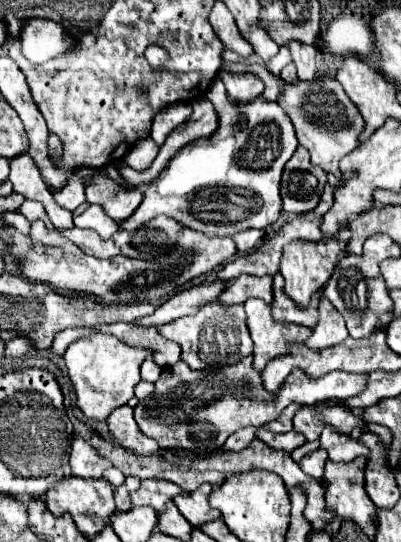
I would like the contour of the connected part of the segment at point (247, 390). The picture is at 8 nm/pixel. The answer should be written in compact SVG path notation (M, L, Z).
M251 357L239 361L237 365L215 369L211 373L191 371L183 361L165 367L155 383L155 393L139 401L135 407L135 421L143 435L155 439L161 449L183 447L191 451L213 451L221 447L229 435L243 427L261 427L273 421L289 403L313 405L325 399L345 399L361 393L365 389L365 377L357 373L327 373L317 381L305 377L305 373L291 373L285 381L285 389L277 397L269 397L261 389L261 375L253 369Z

